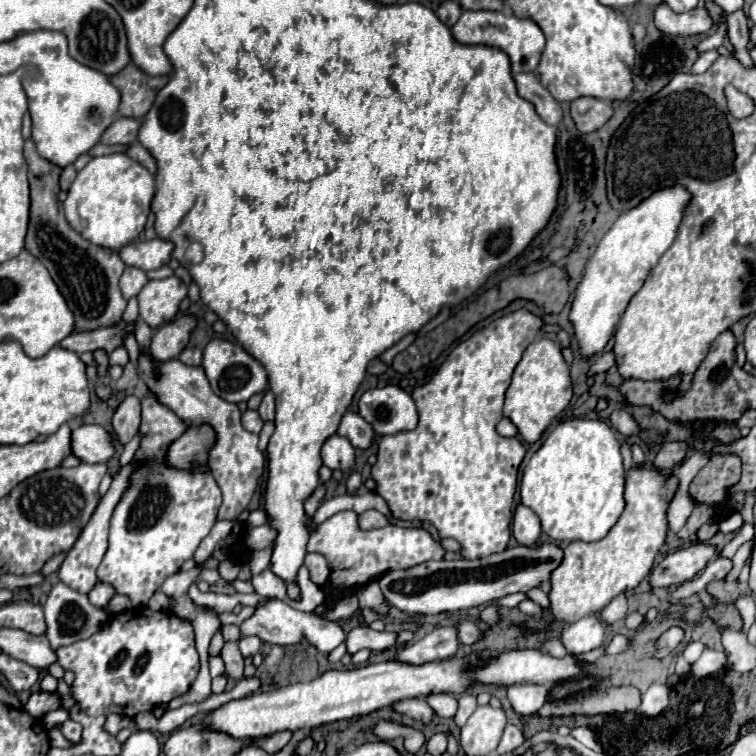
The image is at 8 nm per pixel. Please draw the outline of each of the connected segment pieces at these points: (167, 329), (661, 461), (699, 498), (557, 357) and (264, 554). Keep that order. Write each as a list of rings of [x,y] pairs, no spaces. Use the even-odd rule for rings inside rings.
[[[180,316],[174,322],[160,326],[152,336],[152,344],[150,344],[152,356],[160,362],[178,358],[178,354],[186,348],[190,340],[192,328],[194,328],[194,318],[190,316]]]
[[[664,442],[660,452],[654,458],[656,468],[674,468],[680,466],[688,450],[688,442]]]
[[[714,454],[710,462],[696,474],[688,494],[694,502],[710,504],[724,520],[732,514],[728,504],[728,490],[740,480],[740,458],[736,454]]]
[[[540,338],[524,350],[522,360],[514,368],[512,384],[506,390],[504,416],[516,424],[518,432],[526,442],[536,442],[548,428],[548,424],[568,406],[570,398],[572,398],[570,370],[562,358],[560,346],[552,340]]]
[[[272,548],[252,552],[252,556],[250,556],[250,568],[252,568],[252,574],[262,572],[262,570],[270,564],[270,558],[272,558]]]

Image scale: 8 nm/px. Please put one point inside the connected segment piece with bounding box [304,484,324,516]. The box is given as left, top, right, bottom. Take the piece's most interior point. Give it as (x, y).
(311, 504)

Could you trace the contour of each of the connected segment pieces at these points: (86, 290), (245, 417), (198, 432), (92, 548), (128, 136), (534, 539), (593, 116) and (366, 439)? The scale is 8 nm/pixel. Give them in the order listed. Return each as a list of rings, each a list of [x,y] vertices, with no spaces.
[[[26,140],[24,144],[24,158],[26,158],[26,164],[28,164],[28,182],[30,182],[30,224],[28,224],[28,234],[26,234],[26,250],[36,256],[50,272],[52,280],[58,284],[62,296],[66,298],[70,310],[74,312],[74,318],[76,318],[76,330],[94,330],[94,328],[100,328],[100,326],[110,326],[114,324],[114,320],[120,320],[122,314],[124,314],[124,308],[126,308],[126,300],[122,298],[120,294],[120,288],[118,288],[118,280],[126,268],[126,264],[122,264],[120,256],[116,250],[108,250],[108,248],[102,248],[102,246],[96,246],[96,244],[90,244],[88,240],[84,240],[64,218],[64,210],[62,210],[62,204],[58,200],[58,194],[60,194],[60,184],[58,184],[58,178],[60,178],[60,166],[44,160],[38,152],[36,152],[36,146],[32,140]]]
[[[246,410],[244,414],[242,414],[242,426],[248,430],[248,432],[254,432],[254,434],[258,434],[260,430],[262,430],[262,420],[260,420],[260,416],[258,416],[258,412],[256,410]]]
[[[190,426],[172,446],[170,446],[170,450],[168,450],[168,464],[170,466],[176,466],[176,468],[188,468],[192,462],[198,462],[198,464],[202,464],[202,468],[204,468],[204,464],[208,462],[208,450],[214,446],[214,430],[210,428],[210,426],[200,426],[200,428],[194,428],[194,426]]]
[[[128,464],[128,466],[124,466],[124,468],[114,476],[110,490],[106,492],[106,496],[104,496],[102,502],[98,504],[98,508],[96,508],[96,512],[92,514],[90,522],[84,526],[82,534],[78,536],[76,544],[72,546],[72,550],[68,552],[66,560],[62,562],[62,566],[60,566],[60,570],[58,570],[58,578],[60,578],[64,584],[68,584],[70,588],[78,590],[78,592],[90,592],[90,588],[98,582],[98,578],[96,578],[96,568],[98,568],[98,564],[100,564],[100,560],[102,560],[102,556],[104,556],[104,552],[106,552],[106,548],[108,548],[108,542],[106,542],[106,540],[108,540],[110,518],[112,518],[112,512],[114,512],[114,508],[116,508],[116,504],[118,504],[118,500],[120,500],[120,496],[122,496],[122,492],[124,492],[124,490],[128,488],[128,484],[130,484],[130,472],[134,470],[134,466],[136,466],[136,464]]]
[[[118,116],[102,134],[102,144],[130,144],[136,140],[138,134],[138,120],[126,120],[124,116]]]
[[[524,504],[516,506],[514,522],[512,522],[512,534],[520,544],[538,544],[538,538],[542,534],[538,516],[526,508]]]
[[[576,98],[570,102],[570,116],[580,132],[594,132],[612,118],[612,102],[600,98]]]
[[[346,412],[342,416],[338,434],[348,438],[350,444],[354,448],[360,448],[360,450],[368,450],[374,442],[374,436],[376,436],[374,428],[366,420],[362,420],[362,416],[356,414],[356,412]]]

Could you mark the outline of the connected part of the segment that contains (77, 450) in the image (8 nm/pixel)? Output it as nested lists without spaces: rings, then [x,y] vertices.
[[[88,424],[88,426],[74,428],[70,448],[72,448],[72,454],[78,460],[88,462],[88,464],[108,462],[114,454],[110,434],[98,424]]]

